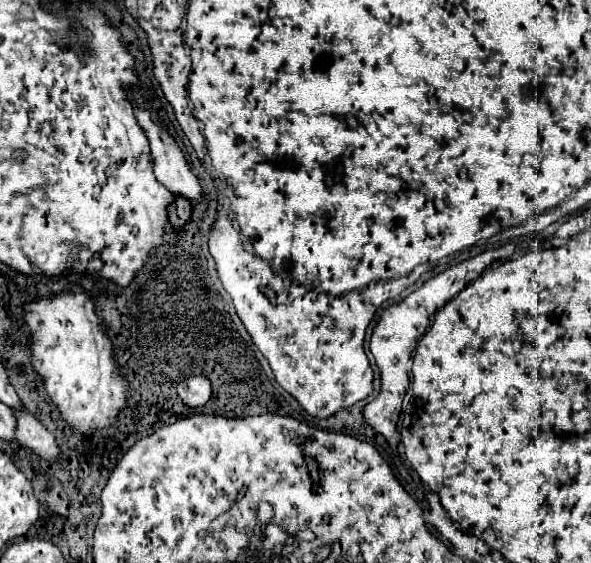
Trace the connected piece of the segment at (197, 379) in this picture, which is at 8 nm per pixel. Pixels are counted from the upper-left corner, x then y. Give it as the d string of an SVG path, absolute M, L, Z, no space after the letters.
M193 376L177 384L177 394L181 402L189 408L205 406L211 398L211 382L205 376Z

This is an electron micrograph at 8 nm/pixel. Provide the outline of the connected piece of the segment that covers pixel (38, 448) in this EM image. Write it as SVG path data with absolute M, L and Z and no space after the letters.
M25 406L17 408L13 414L17 420L17 424L15 424L17 442L25 448L31 448L41 458L45 458L49 462L57 462L61 452L55 444L55 436Z

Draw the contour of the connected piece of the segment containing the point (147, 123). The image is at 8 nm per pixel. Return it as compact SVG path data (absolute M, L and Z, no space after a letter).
M135 104L135 118L137 118L139 126L143 128L143 132L145 132L147 140L149 140L151 154L153 154L153 168L155 168L157 180L159 180L165 188L169 188L169 192L189 198L191 204L199 202L199 200L201 200L199 180L197 180L197 178L193 176L193 172L189 170L187 160L185 160L185 156L183 156L183 150L179 148L179 144L175 142L175 138L169 134L169 128L165 126L165 122L153 122L153 112L141 108L139 104Z

